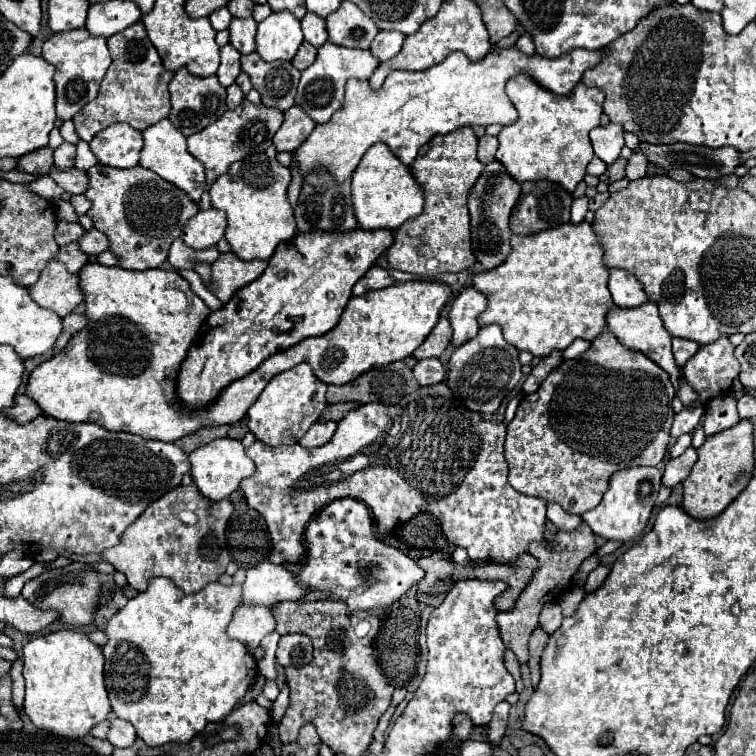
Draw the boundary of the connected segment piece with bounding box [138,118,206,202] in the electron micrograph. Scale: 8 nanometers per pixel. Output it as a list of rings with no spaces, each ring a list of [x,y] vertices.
[[[166,118],[166,120],[160,120],[156,122],[154,126],[148,126],[144,132],[142,132],[142,138],[144,138],[144,148],[142,148],[142,154],[140,154],[140,166],[142,168],[148,168],[152,172],[156,172],[160,178],[168,180],[170,184],[178,186],[180,190],[184,190],[192,200],[200,202],[200,196],[202,192],[206,190],[206,182],[204,182],[204,166],[188,152],[188,146],[186,146],[186,138],[182,136],[182,132],[178,132],[172,122]]]

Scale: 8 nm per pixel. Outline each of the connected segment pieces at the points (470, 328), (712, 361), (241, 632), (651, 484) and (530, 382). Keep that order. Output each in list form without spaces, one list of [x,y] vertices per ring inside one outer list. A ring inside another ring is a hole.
[[[468,286],[454,302],[448,314],[448,320],[452,324],[454,336],[450,346],[462,346],[464,342],[468,342],[470,338],[474,338],[474,334],[478,334],[478,316],[486,310],[486,298],[474,290],[472,286]]]
[[[728,336],[700,346],[682,368],[682,374],[702,402],[724,396],[738,376],[738,360]]]
[[[238,606],[228,626],[228,636],[242,642],[250,652],[260,646],[260,640],[276,630],[276,622],[266,606]]]
[[[638,466],[638,468],[616,472],[610,478],[610,486],[604,492],[602,502],[596,508],[582,514],[582,520],[592,528],[596,536],[604,540],[614,540],[622,544],[634,542],[644,532],[650,520],[650,514],[652,514],[652,508],[658,498],[658,490],[660,490],[660,478],[662,478],[660,470],[648,468],[648,466]]]
[[[554,350],[554,354],[550,354],[550,356],[542,358],[542,360],[532,368],[530,376],[526,378],[524,388],[522,388],[522,390],[524,390],[524,394],[536,392],[536,390],[538,390],[538,386],[542,384],[542,380],[550,374],[550,370],[554,370],[562,360],[564,360],[564,358],[562,358],[562,350]]]

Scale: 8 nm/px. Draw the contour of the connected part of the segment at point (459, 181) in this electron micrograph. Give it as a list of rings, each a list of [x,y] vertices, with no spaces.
[[[458,128],[450,134],[434,136],[418,158],[412,162],[410,172],[424,192],[424,210],[420,216],[400,226],[394,234],[392,246],[386,250],[386,260],[392,268],[416,276],[434,278],[444,272],[462,272],[474,266],[476,258],[470,246],[470,218],[466,198],[478,180],[484,164],[476,158],[476,136],[472,128]]]

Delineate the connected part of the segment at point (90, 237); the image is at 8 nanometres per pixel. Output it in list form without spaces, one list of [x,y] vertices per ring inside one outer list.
[[[96,228],[86,230],[86,234],[82,238],[78,238],[78,246],[82,246],[84,254],[88,254],[88,256],[96,256],[96,254],[104,252],[108,246],[106,242],[108,242],[106,236],[102,232],[98,232]]]

